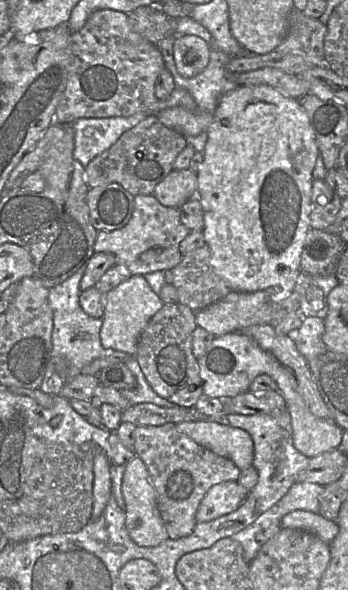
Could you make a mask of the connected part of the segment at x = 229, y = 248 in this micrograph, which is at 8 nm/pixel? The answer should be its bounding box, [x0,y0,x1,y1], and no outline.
[196,85,319,302]

